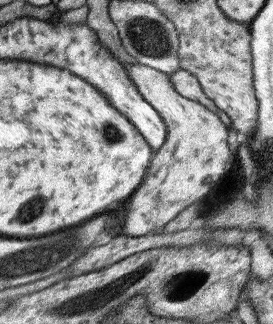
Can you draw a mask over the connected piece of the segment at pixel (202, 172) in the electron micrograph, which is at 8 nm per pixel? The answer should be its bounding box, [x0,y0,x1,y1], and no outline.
[122,63,236,238]

